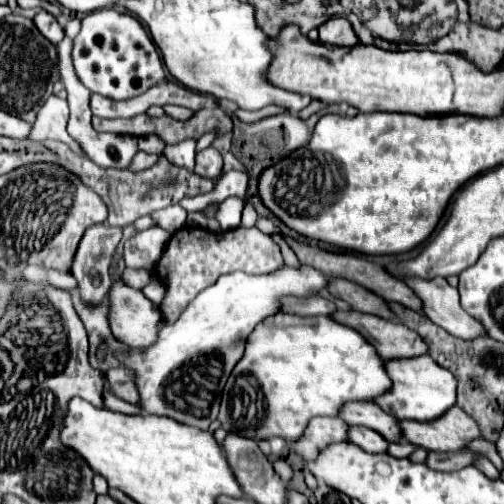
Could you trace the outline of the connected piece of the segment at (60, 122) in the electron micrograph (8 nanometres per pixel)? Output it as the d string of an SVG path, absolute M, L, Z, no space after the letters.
M51 95L51 97L45 101L45 105L41 107L41 111L37 113L37 119L35 119L35 125L33 125L33 131L31 131L29 139L33 139L33 141L57 139L57 141L67 143L73 153L85 157L85 155L79 151L79 145L67 135L67 129L65 129L67 119L69 119L67 101L55 97L55 95Z

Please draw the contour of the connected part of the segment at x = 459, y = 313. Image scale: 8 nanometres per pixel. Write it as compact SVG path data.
M437 277L431 281L423 279L409 279L407 285L421 297L425 315L451 335L471 341L479 339L485 333L485 327L479 325L475 317L471 317L467 311L463 311L459 301L459 291L451 287L445 279Z

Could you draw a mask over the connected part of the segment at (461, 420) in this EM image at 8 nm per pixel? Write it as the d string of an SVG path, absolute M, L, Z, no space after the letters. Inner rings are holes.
M449 409L443 419L419 423L403 421L403 437L427 451L461 451L473 439L481 439L481 427L463 409Z

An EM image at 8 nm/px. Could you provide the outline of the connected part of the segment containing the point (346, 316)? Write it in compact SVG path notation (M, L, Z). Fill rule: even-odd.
M335 311L331 317L351 329L357 329L383 359L411 359L429 353L427 343L399 321L387 321L359 311Z

